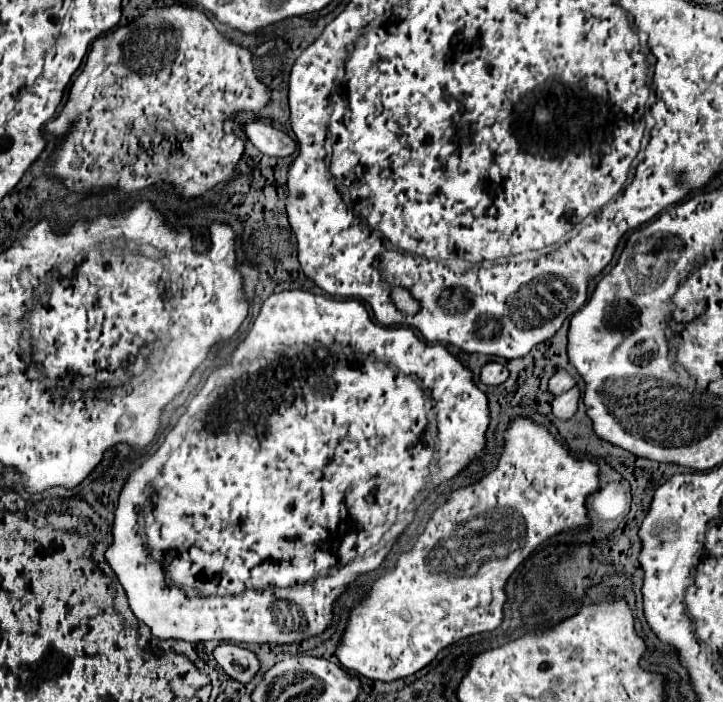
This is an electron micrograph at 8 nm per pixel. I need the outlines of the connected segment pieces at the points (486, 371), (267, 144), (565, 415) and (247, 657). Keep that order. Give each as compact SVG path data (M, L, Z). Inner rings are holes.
M485 363L479 373L479 379L485 385L501 385L507 377L509 377L509 371L501 363Z
M251 121L243 125L243 131L247 139L263 153L263 155L273 155L273 157L289 157L295 153L297 143L285 135L283 131L271 127L269 123L261 121Z
M573 387L573 389L569 389L567 393L559 395L559 397L553 401L553 415L559 417L559 419L571 419L571 417L575 415L575 411L577 411L579 397L581 397L579 387Z
M221 643L213 649L213 657L217 659L217 663L225 669L225 673L229 677L233 677L241 683L251 681L259 669L257 655L247 649L241 649L239 645Z

